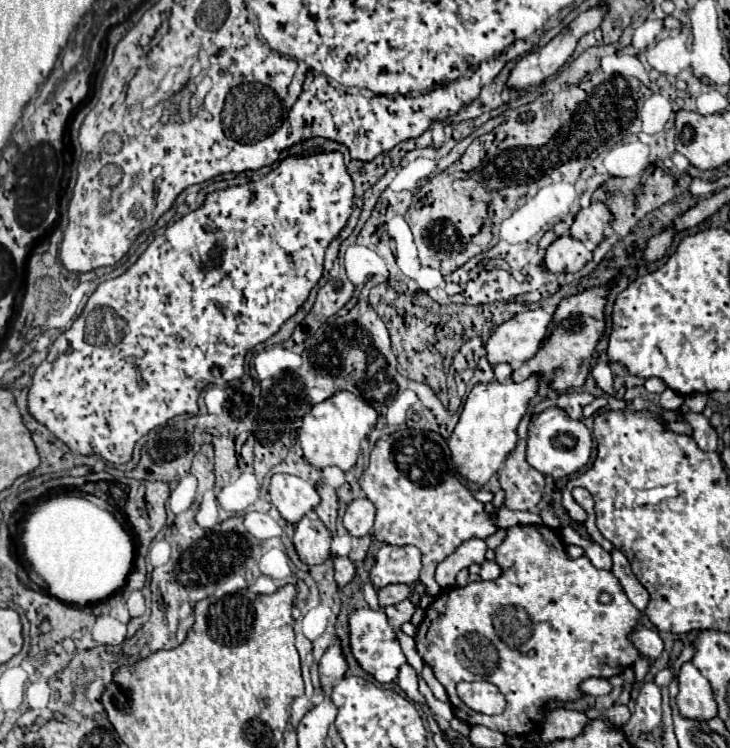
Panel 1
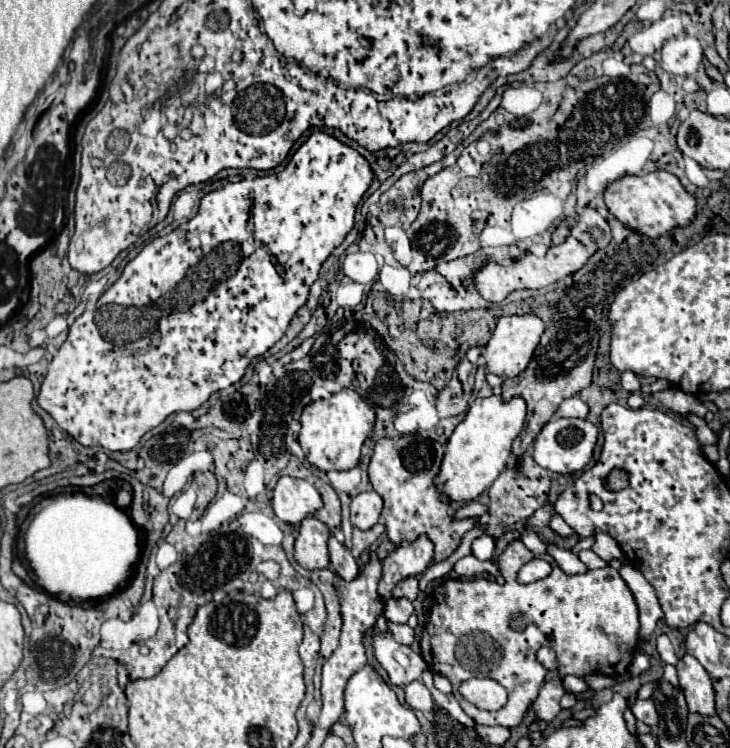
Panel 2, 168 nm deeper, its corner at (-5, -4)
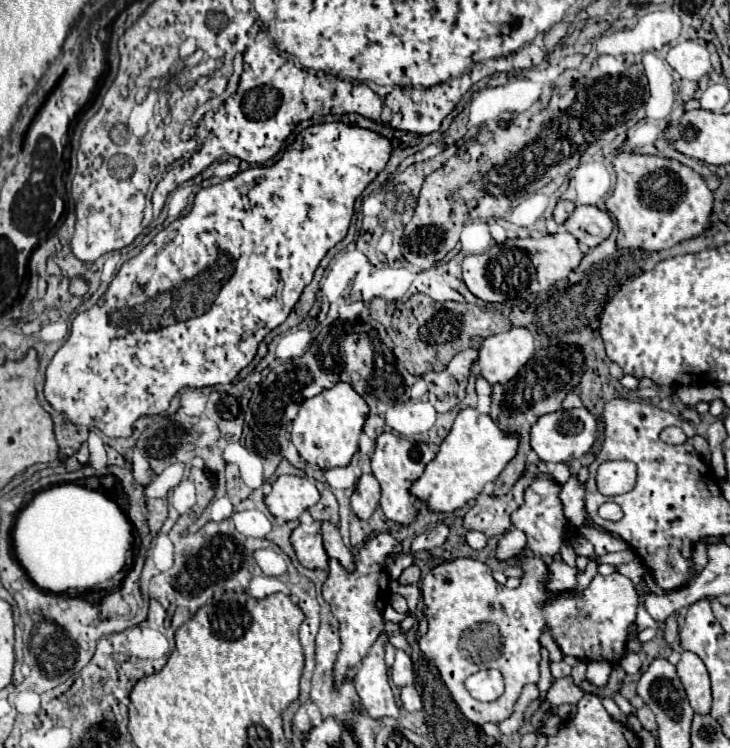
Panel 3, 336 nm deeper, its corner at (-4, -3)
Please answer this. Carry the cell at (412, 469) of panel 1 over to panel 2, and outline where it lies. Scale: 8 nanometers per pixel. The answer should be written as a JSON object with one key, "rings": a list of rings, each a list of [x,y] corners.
{"rings":[[[421,435],[385,437],[375,443],[373,457],[369,463],[369,481],[373,489],[383,497],[381,521],[387,527],[387,535],[395,545],[411,543],[421,533],[427,533],[435,543],[435,561],[447,559],[461,543],[461,537],[473,529],[475,519],[453,521],[453,513],[447,503],[441,501],[439,491],[433,485],[439,465],[443,461],[445,447],[433,439]]]}

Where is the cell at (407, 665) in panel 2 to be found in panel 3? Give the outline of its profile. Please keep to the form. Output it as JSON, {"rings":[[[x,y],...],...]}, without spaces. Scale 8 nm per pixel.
{"rings":[[[396,650],[396,660],[394,660],[394,666],[392,666],[392,680],[400,688],[414,682],[412,658],[404,650]]]}

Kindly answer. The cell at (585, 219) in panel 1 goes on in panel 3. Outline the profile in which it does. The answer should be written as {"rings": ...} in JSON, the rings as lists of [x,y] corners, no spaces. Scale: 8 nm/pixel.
{"rings":[[[576,206],[574,214],[564,222],[564,228],[580,242],[582,248],[602,244],[612,232],[612,218],[596,206]]]}

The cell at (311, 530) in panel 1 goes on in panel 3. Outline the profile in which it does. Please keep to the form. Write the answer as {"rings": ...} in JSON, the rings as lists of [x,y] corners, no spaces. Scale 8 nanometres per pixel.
{"rings":[[[320,522],[300,524],[294,528],[290,542],[298,556],[298,562],[304,568],[320,568],[328,570],[328,554],[322,546],[322,528]]]}

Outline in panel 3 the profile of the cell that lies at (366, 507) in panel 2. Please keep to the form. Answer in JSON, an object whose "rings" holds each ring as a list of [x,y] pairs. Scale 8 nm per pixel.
{"rings":[[[362,474],[350,500],[352,512],[360,520],[368,520],[378,508],[378,502],[380,502],[380,484],[372,474]]]}

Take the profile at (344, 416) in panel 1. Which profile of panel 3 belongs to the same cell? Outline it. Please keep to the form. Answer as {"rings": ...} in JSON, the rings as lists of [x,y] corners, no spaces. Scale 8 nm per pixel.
{"rings":[[[338,382],[334,388],[302,402],[300,412],[292,422],[290,440],[304,462],[318,464],[322,470],[348,466],[352,456],[358,452],[358,436],[368,418],[368,412],[368,404],[354,392],[354,388],[350,384]]]}

